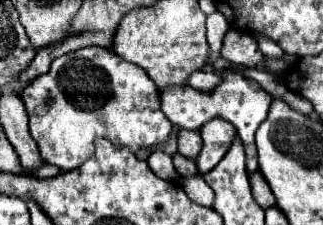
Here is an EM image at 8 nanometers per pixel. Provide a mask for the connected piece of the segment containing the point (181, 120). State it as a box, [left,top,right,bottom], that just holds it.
[159,69,273,173]

